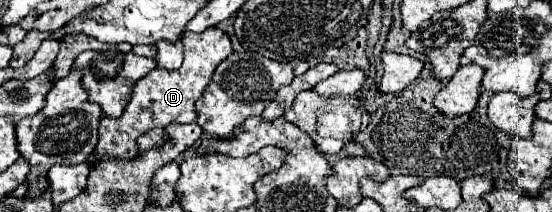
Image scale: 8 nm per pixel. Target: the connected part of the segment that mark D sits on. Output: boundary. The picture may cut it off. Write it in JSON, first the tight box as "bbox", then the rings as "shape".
{"bbox":[94,28,232,160],"shape":[[[208,28],[200,34],[186,32],[182,38],[182,44],[184,44],[184,64],[180,66],[180,70],[168,72],[168,70],[154,68],[150,74],[146,74],[142,80],[136,82],[130,104],[126,106],[120,118],[106,118],[106,116],[100,118],[100,126],[98,126],[100,140],[94,150],[98,158],[136,160],[140,156],[136,140],[144,132],[152,128],[166,128],[174,122],[180,122],[180,124],[196,122],[198,114],[194,110],[194,102],[210,84],[210,76],[214,74],[216,66],[228,54],[232,54],[232,46],[230,46],[230,38],[218,28]]]}

